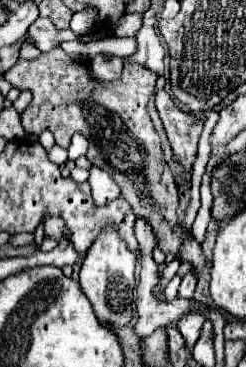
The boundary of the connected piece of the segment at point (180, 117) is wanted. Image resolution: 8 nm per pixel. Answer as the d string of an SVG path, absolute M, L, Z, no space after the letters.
M163 88L157 92L155 106L163 120L167 138L171 142L171 148L173 148L177 160L183 164L185 172L191 172L191 166L193 166L193 160L197 154L199 134L204 127L204 118L200 114L181 112Z

